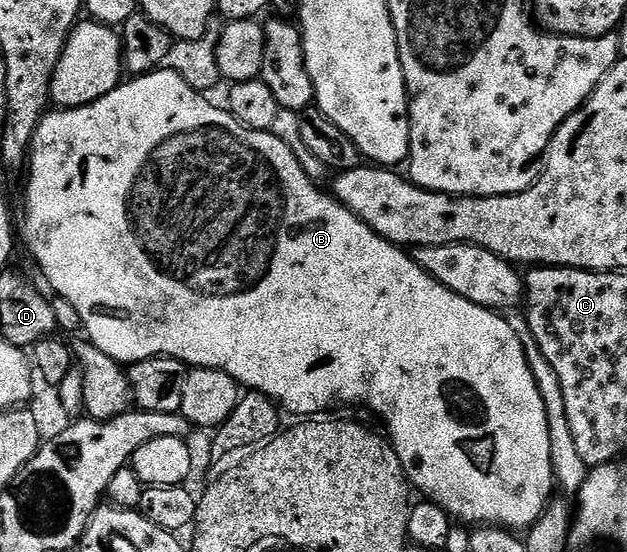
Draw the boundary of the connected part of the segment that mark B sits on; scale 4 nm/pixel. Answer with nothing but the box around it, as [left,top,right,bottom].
[25,68,555,531]

